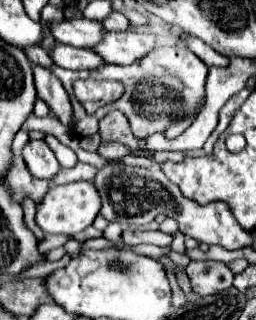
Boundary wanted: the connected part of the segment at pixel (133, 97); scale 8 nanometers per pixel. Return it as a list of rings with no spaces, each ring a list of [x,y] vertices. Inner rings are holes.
[[[180,46],[156,48],[156,50],[148,52],[144,58],[140,58],[140,60],[128,64],[128,66],[108,64],[108,66],[102,66],[102,68],[98,68],[94,72],[92,70],[72,72],[72,70],[62,70],[58,66],[50,66],[50,70],[64,84],[66,92],[70,94],[70,100],[72,100],[76,116],[80,116],[78,132],[76,132],[78,136],[94,134],[98,130],[98,122],[108,114],[108,110],[98,110],[94,114],[88,114],[74,98],[74,92],[72,92],[74,80],[78,80],[78,78],[92,78],[96,74],[100,78],[106,78],[106,80],[122,80],[126,84],[128,98],[126,98],[126,104],[114,104],[114,108],[122,110],[128,116],[132,132],[138,138],[146,138],[146,136],[150,136],[154,132],[160,132],[160,130],[164,130],[170,124],[170,120],[188,114],[196,106],[196,102],[202,98],[202,94],[204,94],[206,72],[208,72],[208,68],[202,66],[202,60],[196,54],[192,54],[188,48],[180,48]]]

